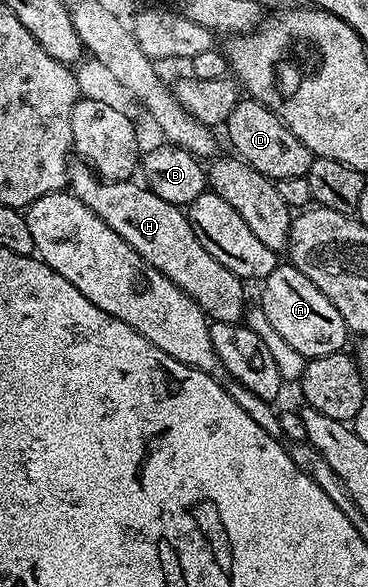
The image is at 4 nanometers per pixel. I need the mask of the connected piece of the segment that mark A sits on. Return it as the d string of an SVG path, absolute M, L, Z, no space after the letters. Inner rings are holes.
M278 264L263 280L258 308L270 320L270 324L297 352L309 358L321 358L341 353L350 339L350 331L342 320L342 312L326 300L324 293L298 268L291 264Z

